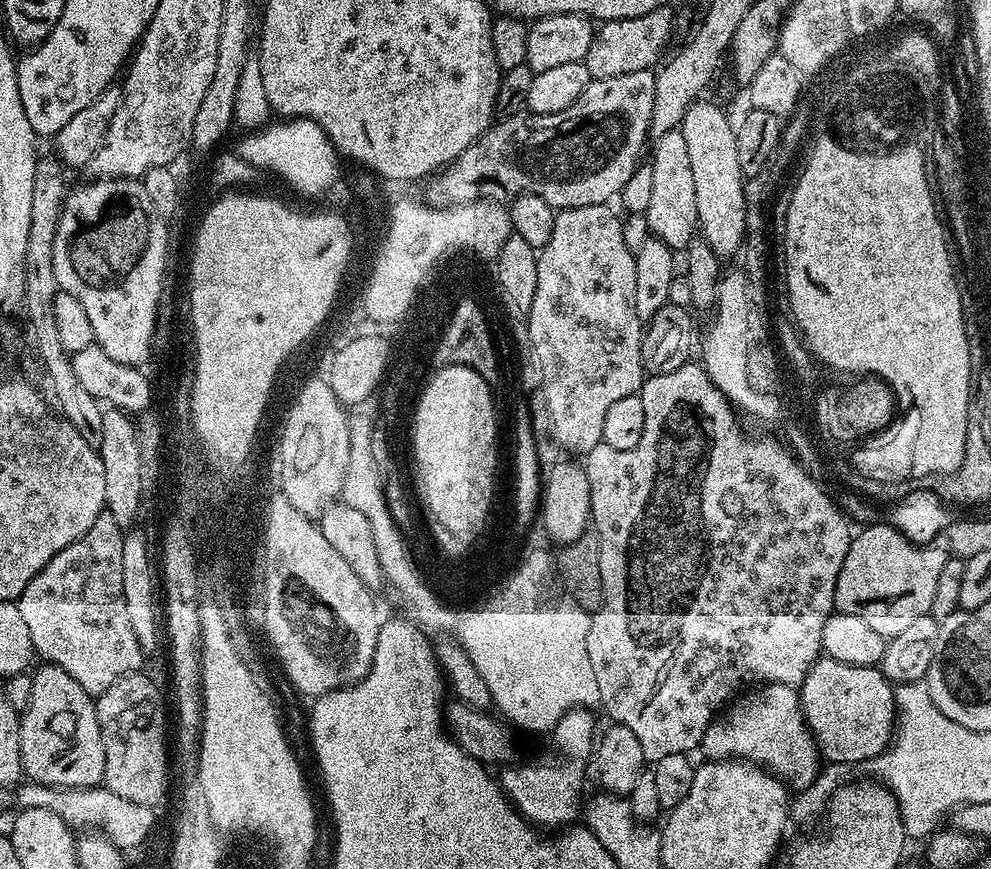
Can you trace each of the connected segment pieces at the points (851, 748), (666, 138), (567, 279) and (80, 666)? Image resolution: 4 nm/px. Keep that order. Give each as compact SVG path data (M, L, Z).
M821 658L806 674L798 691L804 719L808 721L808 726L816 737L818 751L825 761L833 760L836 764L860 764L863 760L875 761L877 756L888 751L898 724L898 711L893 685L883 676L879 667L859 668L837 660Z
M680 131L667 132L655 137L650 163L654 170L654 187L650 193L650 206L646 213L651 235L673 250L687 249L698 232L696 199L694 198L694 173L690 171L690 153L686 138Z
M595 204L557 211L550 242L539 249L536 258L538 286L534 288L534 302L526 310L529 342L541 370L552 436L566 451L579 454L586 454L592 445L588 420L604 420L614 402L637 395L646 379L640 353L642 322L634 310L636 258L633 249L628 249L623 222L610 209L608 204Z
M107 510L100 512L98 518L94 518L94 526L90 526L90 530L82 534L82 538L70 542L66 550L54 554L54 558L50 558L46 567L28 583L19 600L15 601L30 629L33 653L41 661L57 664L59 668L66 670L66 674L70 674L70 678L74 678L74 682L78 682L78 686L82 686L82 690L86 690L93 698L110 690L110 686L114 686L118 678L141 671L140 663L146 660L145 649L135 636L127 614L126 597L122 590L124 533L125 529L115 521L112 513Z

